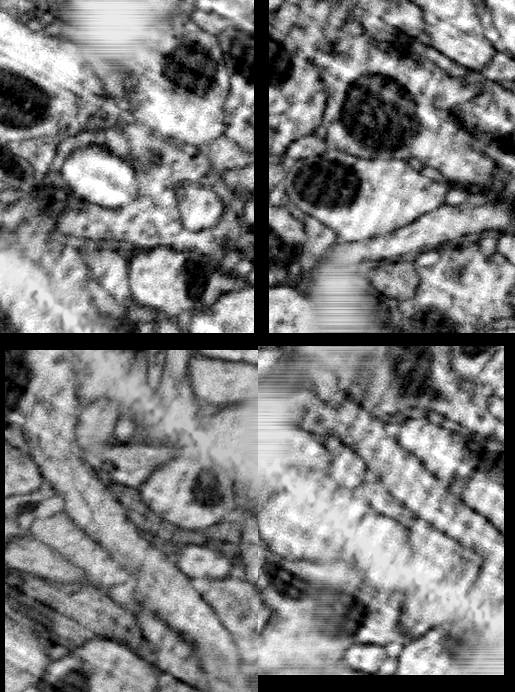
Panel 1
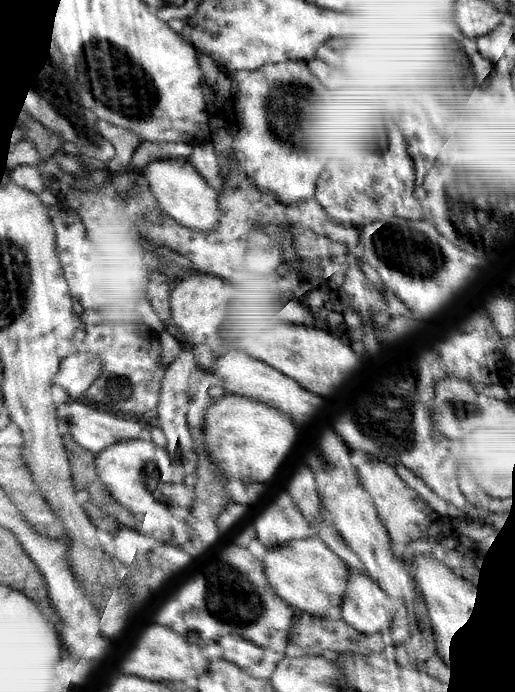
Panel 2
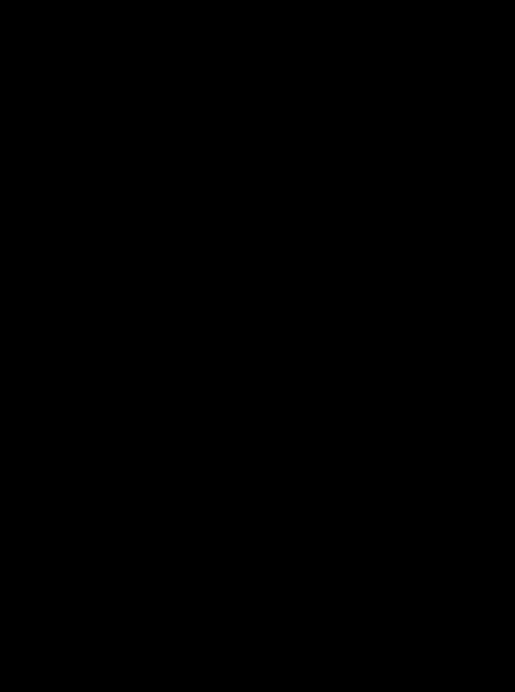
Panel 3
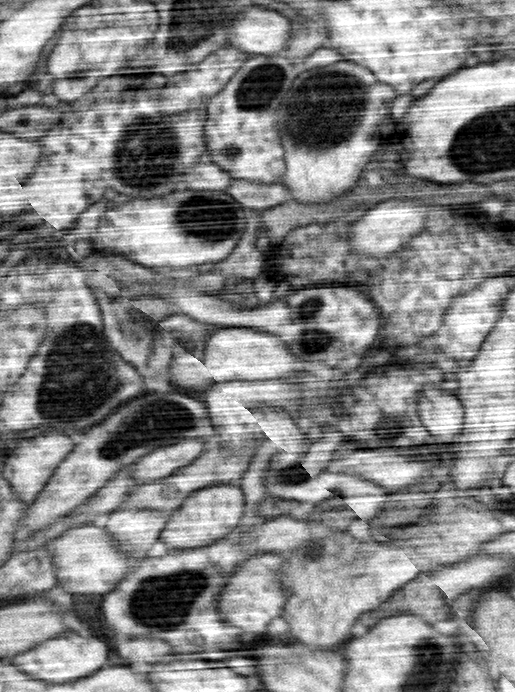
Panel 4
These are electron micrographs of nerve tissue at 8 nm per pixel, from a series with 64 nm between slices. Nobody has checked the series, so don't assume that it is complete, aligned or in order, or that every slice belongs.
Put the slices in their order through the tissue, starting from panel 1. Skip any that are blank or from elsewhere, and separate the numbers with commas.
1, 2, 4

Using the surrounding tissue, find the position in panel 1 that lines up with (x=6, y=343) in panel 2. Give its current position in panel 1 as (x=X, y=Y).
(x=21, y=414)

